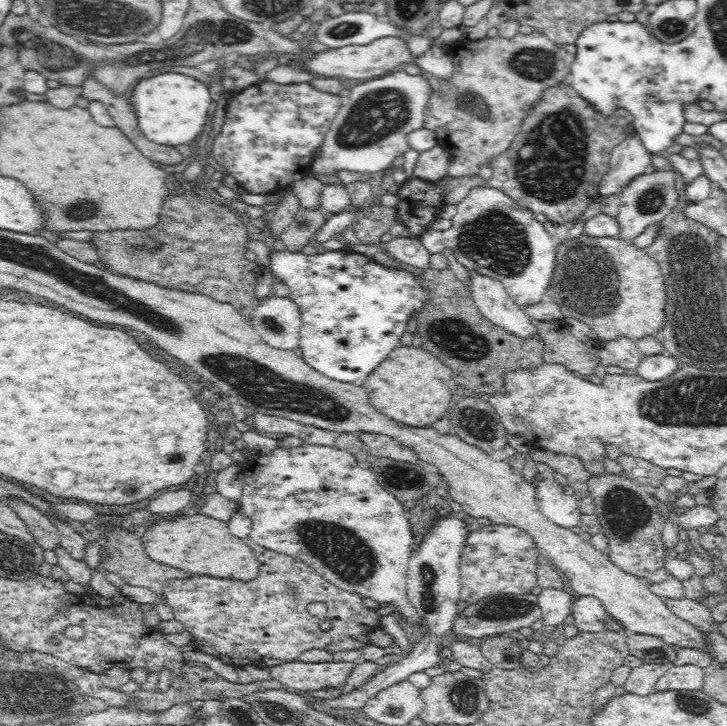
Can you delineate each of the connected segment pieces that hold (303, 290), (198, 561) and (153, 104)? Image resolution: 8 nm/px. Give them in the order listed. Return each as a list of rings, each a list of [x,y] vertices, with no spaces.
[[[332,250],[324,252],[324,254],[302,254],[290,252],[275,252],[270,255],[271,265],[269,267],[275,281],[282,282],[288,288],[288,298],[296,305],[297,313],[300,315],[301,325],[299,326],[299,335],[297,338],[297,347],[302,350],[301,359],[318,373],[323,374],[326,378],[331,378],[340,382],[358,382],[365,378],[382,362],[388,353],[400,347],[400,336],[408,330],[408,322],[412,318],[416,318],[432,300],[434,300],[434,290],[424,283],[424,279],[420,275],[410,272],[403,266],[388,266],[388,264],[380,264],[372,257],[356,254],[349,250]]]
[[[190,513],[162,522],[158,528],[150,527],[141,537],[148,556],[159,563],[190,573],[230,581],[248,582],[257,577],[259,562],[246,539],[234,536],[227,522],[211,516]]]
[[[160,74],[142,80],[134,90],[134,106],[140,130],[154,142],[164,146],[178,146],[192,142],[208,120],[210,94],[208,88],[186,74]]]

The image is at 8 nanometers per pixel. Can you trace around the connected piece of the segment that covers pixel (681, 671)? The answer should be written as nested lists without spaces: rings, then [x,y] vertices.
[[[693,665],[674,666],[664,672],[654,684],[655,692],[667,690],[700,690],[703,688],[704,672]]]

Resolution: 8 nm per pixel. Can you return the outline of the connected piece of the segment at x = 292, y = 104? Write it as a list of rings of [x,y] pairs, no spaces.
[[[258,80],[238,91],[228,100],[224,122],[218,134],[212,138],[210,155],[216,164],[220,164],[230,178],[248,194],[275,194],[287,192],[296,181],[306,176],[307,166],[315,151],[322,143],[324,134],[334,120],[343,96],[316,88],[310,82],[292,82],[280,84],[272,80]]]

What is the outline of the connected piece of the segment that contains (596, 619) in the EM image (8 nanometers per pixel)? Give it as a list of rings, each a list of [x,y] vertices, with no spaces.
[[[573,597],[568,622],[578,631],[596,633],[610,626],[610,618],[605,614],[596,598]]]

